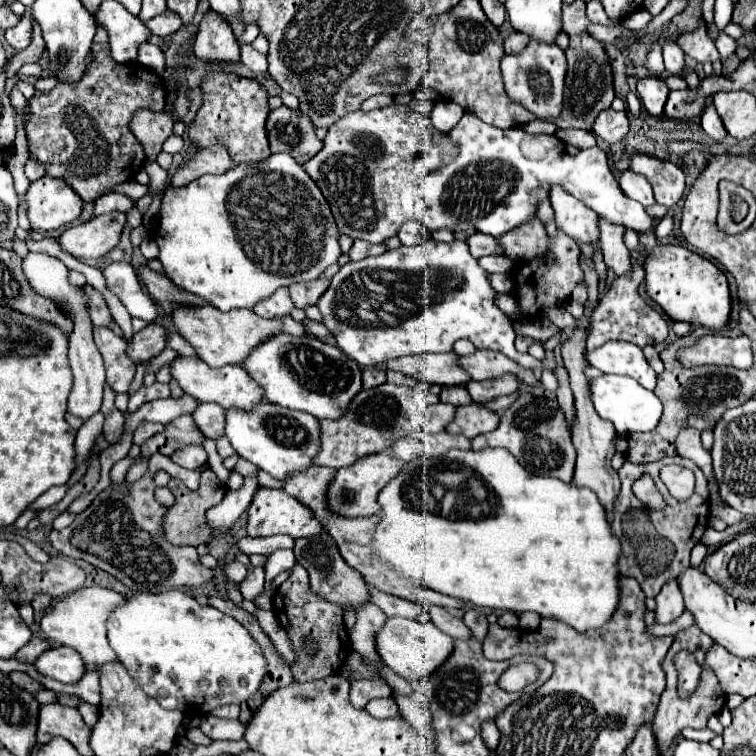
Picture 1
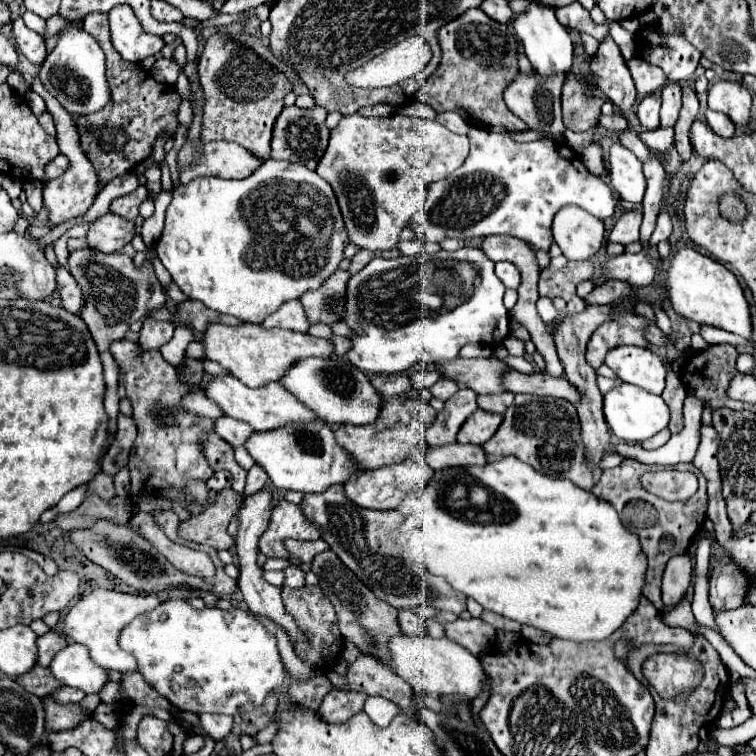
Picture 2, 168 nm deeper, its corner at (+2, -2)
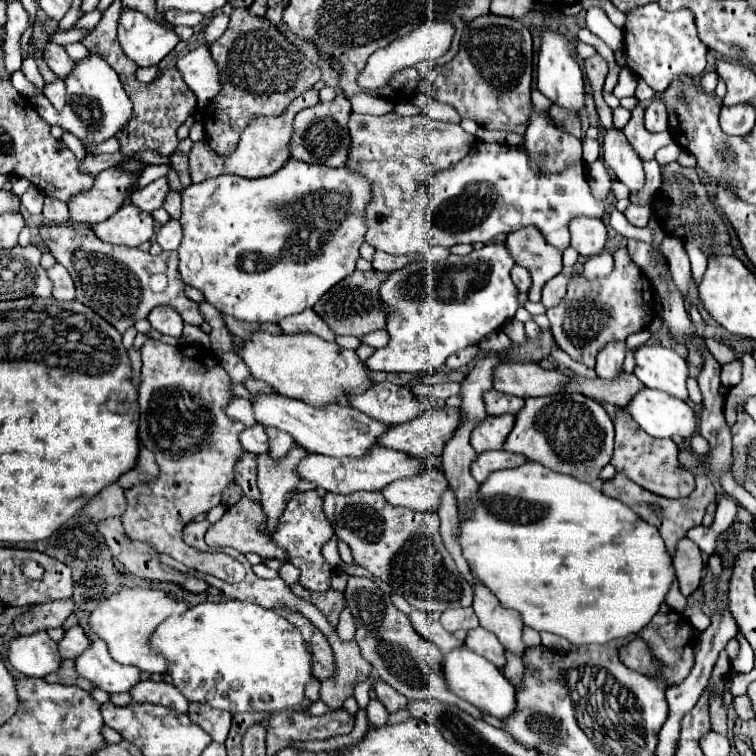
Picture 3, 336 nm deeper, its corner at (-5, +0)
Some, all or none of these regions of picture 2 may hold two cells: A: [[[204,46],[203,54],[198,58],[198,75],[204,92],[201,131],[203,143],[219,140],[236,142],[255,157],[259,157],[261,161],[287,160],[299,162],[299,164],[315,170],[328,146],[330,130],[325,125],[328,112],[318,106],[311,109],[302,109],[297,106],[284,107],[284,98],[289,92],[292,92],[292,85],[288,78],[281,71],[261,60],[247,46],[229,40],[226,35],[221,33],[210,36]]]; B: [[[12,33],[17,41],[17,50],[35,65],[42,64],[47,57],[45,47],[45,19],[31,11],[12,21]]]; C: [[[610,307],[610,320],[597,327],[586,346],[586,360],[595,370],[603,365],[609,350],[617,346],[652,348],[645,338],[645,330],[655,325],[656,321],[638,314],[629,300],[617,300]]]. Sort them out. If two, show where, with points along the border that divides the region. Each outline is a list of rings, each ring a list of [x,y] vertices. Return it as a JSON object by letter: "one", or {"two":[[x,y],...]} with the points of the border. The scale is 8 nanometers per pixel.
{"A":{"two":[[284,107],[274,119],[272,125],[269,142],[271,158]]},"B":{"two":[[22,18],[27,26],[43,37]]},"C":"one"}

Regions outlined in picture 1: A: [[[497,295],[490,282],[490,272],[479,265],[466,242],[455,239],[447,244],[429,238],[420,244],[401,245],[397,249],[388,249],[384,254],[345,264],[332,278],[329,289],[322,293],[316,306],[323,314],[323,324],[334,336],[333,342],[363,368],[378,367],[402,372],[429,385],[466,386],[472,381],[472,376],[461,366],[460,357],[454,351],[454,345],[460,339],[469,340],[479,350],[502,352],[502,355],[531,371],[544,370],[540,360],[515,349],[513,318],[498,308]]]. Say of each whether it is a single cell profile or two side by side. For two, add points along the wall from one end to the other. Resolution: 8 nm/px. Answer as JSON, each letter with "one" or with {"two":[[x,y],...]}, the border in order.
{"A":{"two":[[453,351],[400,355],[390,359],[383,367]]}}

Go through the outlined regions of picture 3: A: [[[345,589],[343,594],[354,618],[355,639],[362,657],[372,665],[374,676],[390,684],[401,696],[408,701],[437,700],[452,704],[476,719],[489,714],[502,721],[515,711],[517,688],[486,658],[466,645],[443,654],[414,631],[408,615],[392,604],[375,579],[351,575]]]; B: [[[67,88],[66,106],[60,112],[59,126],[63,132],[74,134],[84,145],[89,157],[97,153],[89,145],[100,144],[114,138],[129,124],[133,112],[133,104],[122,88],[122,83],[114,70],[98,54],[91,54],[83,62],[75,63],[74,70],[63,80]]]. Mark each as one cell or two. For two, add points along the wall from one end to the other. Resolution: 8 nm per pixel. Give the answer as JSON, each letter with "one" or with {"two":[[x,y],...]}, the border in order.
{"A":{"two":[[445,655],[442,660],[442,670],[447,686],[482,713]]},"B":"one"}

